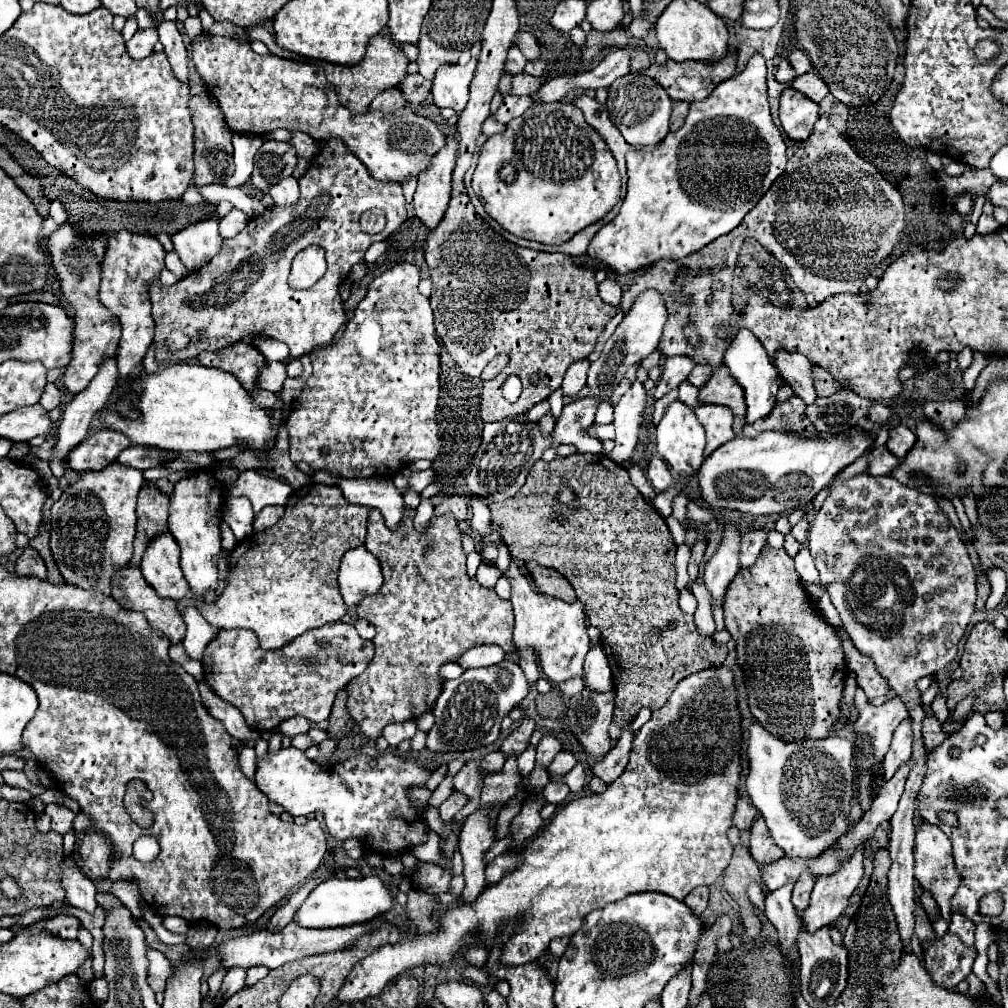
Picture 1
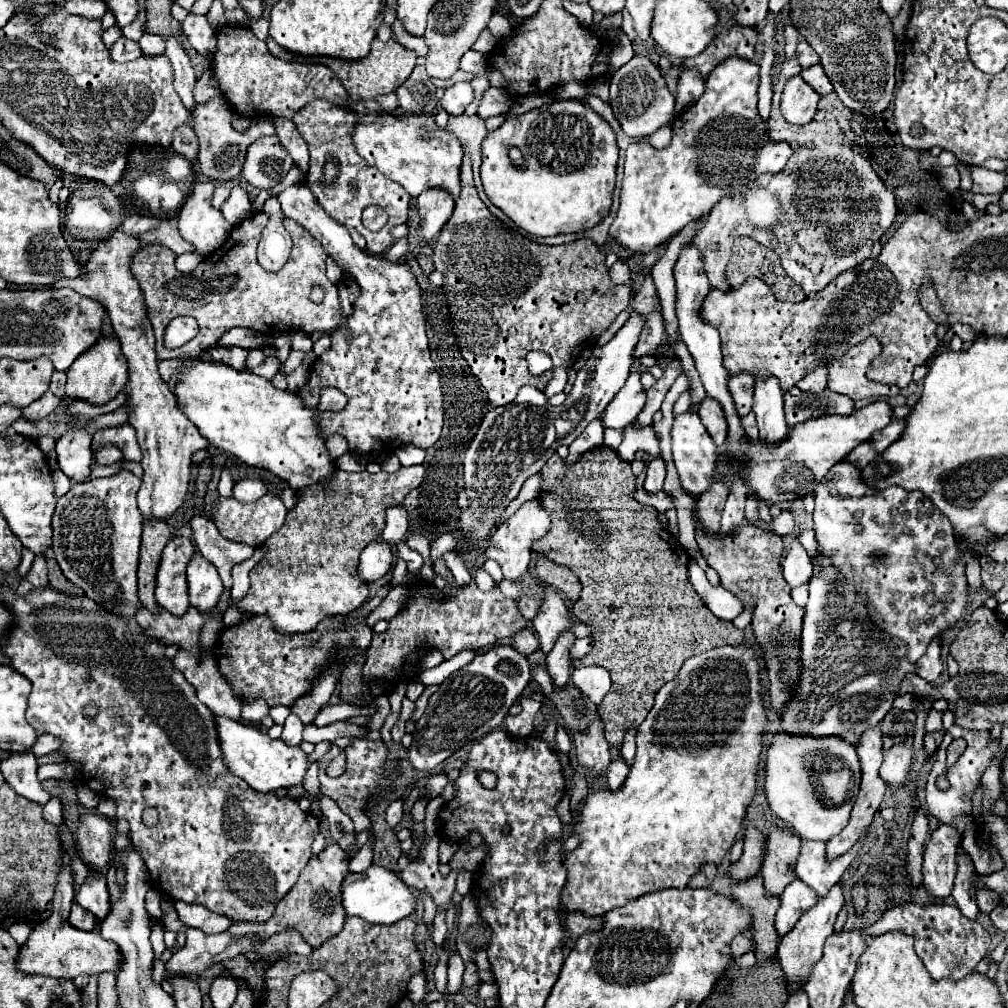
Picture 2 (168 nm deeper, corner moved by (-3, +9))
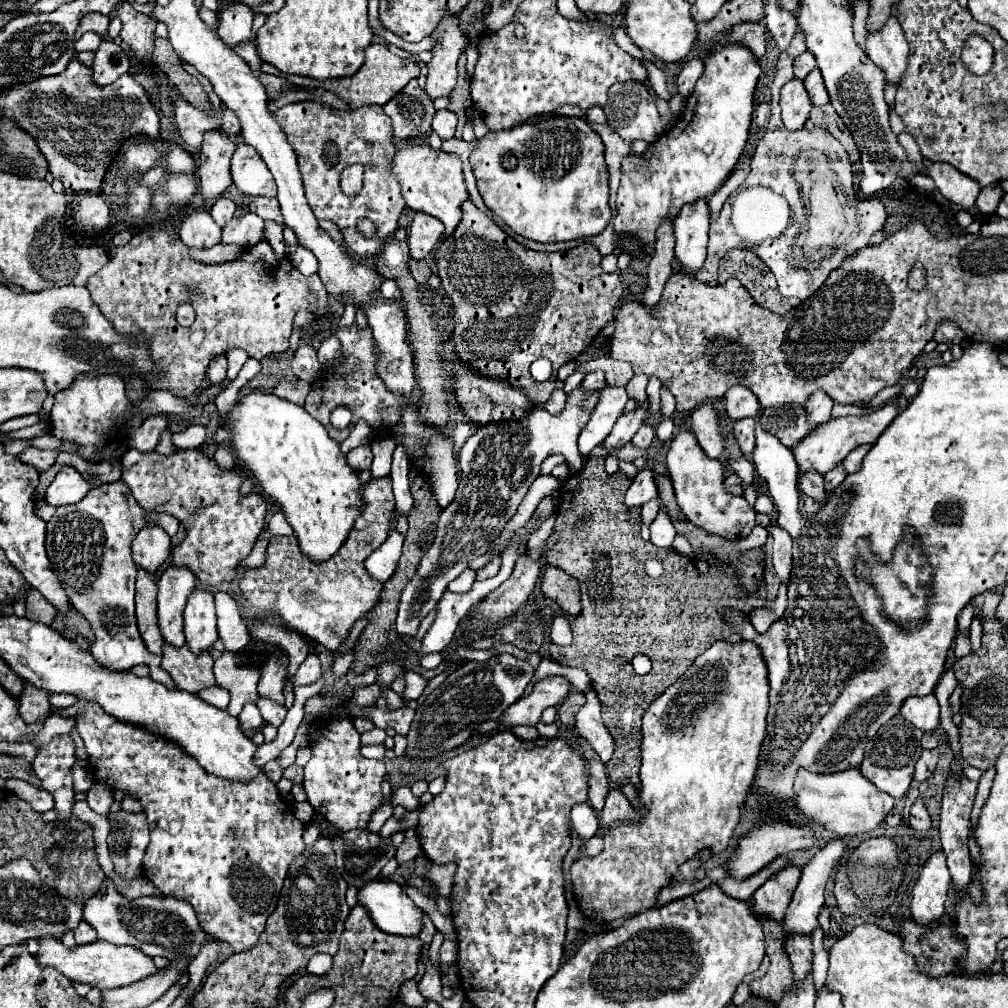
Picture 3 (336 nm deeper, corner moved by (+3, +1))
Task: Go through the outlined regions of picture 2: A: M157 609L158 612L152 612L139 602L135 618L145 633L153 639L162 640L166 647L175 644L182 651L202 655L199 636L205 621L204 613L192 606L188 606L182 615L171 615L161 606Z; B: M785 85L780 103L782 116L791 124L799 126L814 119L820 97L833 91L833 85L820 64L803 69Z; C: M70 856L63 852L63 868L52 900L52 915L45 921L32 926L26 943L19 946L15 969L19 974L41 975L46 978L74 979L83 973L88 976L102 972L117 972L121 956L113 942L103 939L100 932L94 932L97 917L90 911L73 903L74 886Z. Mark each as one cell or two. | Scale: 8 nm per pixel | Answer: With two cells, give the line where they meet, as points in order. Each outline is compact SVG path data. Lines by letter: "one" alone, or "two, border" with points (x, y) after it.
A: one
B: two, border (799, 74), (802, 79), (821, 95)
C: two, border (72, 902), (68, 914), (69, 923), (72, 926), (92, 931)

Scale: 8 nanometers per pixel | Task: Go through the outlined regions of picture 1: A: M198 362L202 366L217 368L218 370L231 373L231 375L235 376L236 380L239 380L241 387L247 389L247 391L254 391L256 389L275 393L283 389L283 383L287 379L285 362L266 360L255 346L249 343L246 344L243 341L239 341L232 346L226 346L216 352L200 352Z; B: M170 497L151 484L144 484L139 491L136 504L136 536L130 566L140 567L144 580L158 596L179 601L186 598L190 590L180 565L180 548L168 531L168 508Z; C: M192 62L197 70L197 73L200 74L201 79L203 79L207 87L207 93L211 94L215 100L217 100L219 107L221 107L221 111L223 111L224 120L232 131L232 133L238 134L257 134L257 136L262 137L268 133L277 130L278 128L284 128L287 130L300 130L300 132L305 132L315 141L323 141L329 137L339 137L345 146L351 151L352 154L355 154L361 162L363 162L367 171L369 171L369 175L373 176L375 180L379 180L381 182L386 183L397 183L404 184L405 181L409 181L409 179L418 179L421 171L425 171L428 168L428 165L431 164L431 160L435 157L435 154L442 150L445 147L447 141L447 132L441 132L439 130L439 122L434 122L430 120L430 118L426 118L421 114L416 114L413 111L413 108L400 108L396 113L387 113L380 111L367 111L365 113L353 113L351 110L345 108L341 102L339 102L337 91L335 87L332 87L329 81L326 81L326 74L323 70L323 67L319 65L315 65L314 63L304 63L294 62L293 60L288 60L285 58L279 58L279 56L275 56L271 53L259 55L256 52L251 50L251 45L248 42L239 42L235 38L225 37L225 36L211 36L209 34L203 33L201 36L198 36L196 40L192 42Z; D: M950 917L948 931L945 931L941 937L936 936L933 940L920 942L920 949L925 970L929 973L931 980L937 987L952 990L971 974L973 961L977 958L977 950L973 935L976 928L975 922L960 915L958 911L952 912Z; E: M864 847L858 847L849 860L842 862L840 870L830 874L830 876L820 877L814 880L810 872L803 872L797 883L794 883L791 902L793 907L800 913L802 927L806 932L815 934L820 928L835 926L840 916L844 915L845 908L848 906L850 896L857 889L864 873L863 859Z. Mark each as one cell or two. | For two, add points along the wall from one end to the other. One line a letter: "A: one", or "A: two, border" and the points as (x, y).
A: two, border (266, 360), (258, 369), (254, 383), (255, 388)
B: two, border (167, 532), (157, 535), (146, 546), (140, 559), (140, 566)
C: one
D: two, border (948, 931), (954, 933), (967, 946), (974, 945)
E: two, border (816, 880), (810, 891), (809, 903), (800, 913)

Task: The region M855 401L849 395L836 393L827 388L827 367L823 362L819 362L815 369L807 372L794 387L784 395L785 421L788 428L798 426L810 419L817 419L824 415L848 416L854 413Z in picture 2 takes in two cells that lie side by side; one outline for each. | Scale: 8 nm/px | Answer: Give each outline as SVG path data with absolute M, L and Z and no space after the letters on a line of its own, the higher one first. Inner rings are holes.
M819 362L815 369L807 372L795 385L798 389L807 392L821 392L827 389L827 367L823 362Z
M791 387L784 395L785 421L788 428L824 415L848 416L854 413L855 401L849 395L829 388L821 392L807 392Z

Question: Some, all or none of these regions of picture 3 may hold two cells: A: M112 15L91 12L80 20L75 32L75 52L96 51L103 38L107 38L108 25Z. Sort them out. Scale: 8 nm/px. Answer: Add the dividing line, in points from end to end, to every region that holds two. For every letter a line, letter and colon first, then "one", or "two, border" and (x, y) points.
A: two, border (102, 38), (96, 33), (89, 31), (75, 40)

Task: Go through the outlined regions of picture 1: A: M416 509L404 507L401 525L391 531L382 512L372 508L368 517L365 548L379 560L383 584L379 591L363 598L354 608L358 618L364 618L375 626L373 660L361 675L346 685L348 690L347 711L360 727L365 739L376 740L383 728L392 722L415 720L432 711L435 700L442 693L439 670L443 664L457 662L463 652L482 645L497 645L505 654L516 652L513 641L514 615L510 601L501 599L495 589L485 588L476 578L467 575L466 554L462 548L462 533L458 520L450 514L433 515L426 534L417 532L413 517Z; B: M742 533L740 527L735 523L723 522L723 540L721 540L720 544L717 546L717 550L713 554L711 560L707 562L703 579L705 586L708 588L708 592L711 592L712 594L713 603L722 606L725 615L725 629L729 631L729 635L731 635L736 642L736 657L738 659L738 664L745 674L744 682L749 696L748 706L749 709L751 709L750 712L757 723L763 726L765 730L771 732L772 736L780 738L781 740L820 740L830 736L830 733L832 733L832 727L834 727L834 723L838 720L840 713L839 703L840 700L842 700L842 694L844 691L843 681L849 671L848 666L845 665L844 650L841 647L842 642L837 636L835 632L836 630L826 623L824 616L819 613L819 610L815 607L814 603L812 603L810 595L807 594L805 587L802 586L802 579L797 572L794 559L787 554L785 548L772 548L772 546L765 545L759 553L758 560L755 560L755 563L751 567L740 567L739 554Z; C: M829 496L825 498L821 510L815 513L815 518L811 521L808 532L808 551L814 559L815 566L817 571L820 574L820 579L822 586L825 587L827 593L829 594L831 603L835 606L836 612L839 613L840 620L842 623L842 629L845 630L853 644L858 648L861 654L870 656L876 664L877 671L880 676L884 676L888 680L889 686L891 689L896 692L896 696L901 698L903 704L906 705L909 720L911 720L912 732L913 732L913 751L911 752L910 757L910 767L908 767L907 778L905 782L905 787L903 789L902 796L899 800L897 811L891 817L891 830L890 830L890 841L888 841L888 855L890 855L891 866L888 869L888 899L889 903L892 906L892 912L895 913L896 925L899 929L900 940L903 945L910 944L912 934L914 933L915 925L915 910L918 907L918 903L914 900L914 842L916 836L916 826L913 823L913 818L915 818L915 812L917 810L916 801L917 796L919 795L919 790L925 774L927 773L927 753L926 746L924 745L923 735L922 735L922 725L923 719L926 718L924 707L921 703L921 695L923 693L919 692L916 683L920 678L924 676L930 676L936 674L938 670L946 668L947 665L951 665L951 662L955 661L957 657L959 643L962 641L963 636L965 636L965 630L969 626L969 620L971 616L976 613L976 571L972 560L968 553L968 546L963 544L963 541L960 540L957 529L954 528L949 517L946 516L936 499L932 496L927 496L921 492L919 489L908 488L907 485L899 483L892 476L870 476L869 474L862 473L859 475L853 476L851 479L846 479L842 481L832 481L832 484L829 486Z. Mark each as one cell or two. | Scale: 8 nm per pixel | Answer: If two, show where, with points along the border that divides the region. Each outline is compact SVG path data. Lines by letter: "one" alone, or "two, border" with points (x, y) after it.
A: one
B: two, border (740, 567), (726, 586), (721, 605)
C: one

